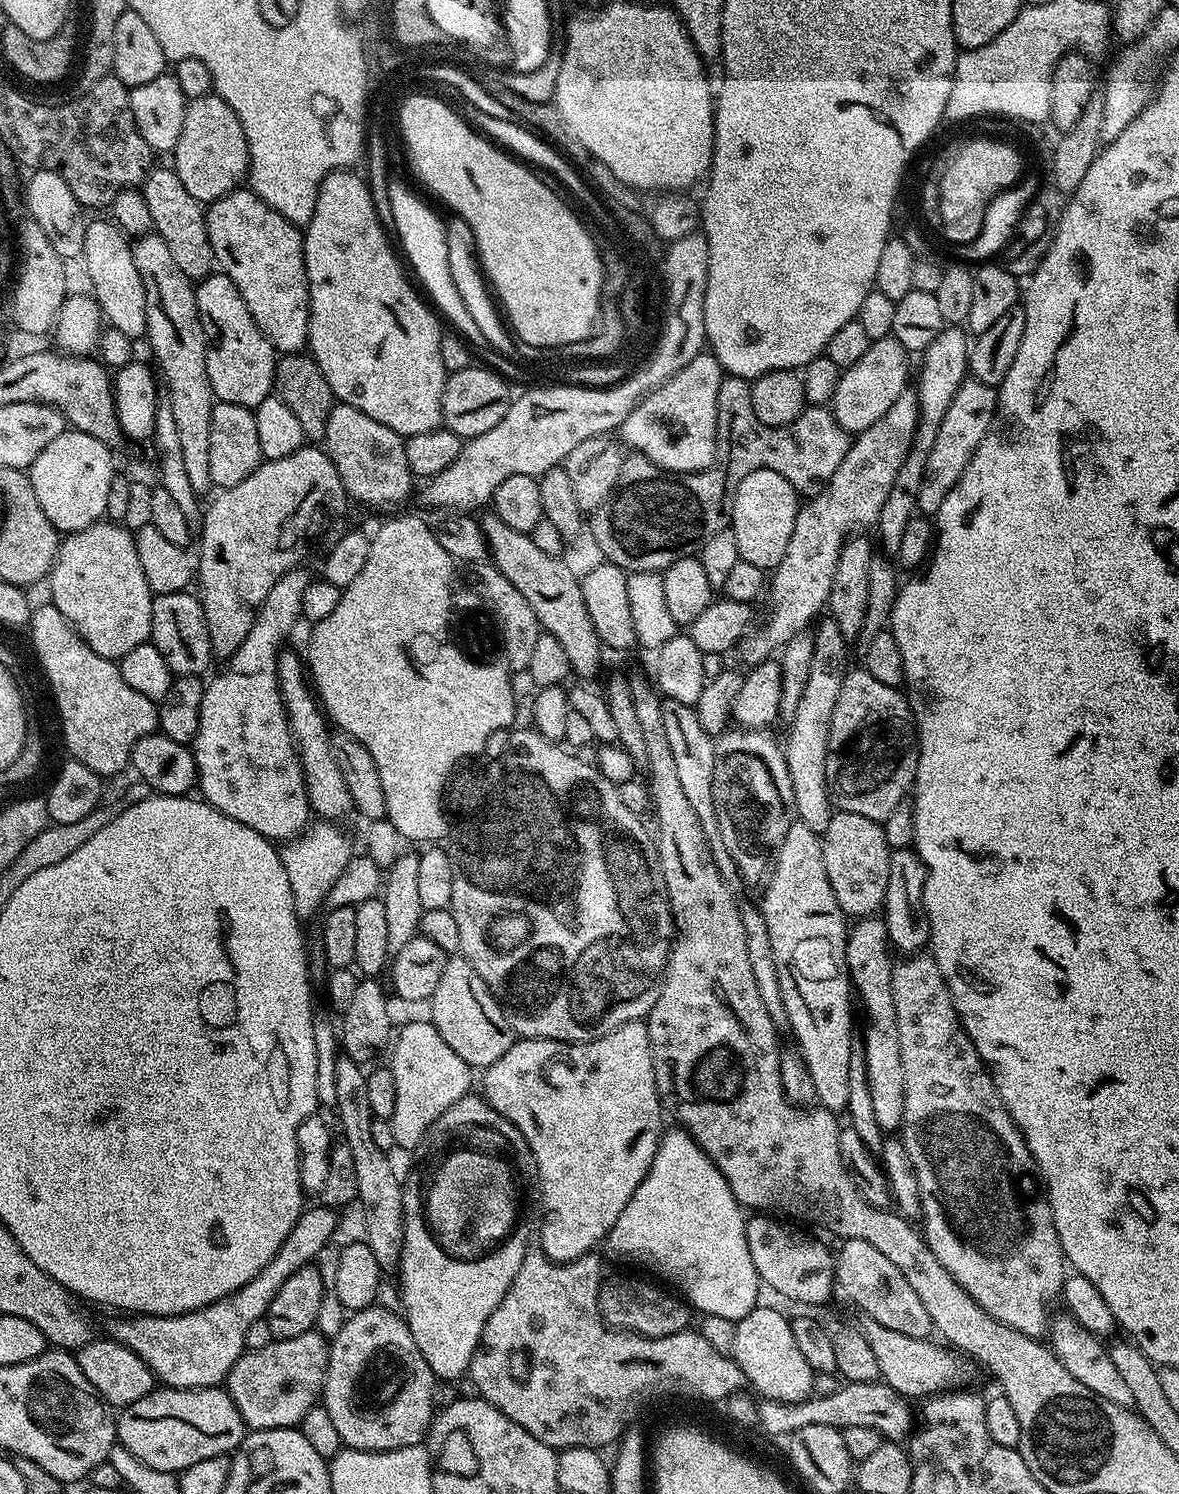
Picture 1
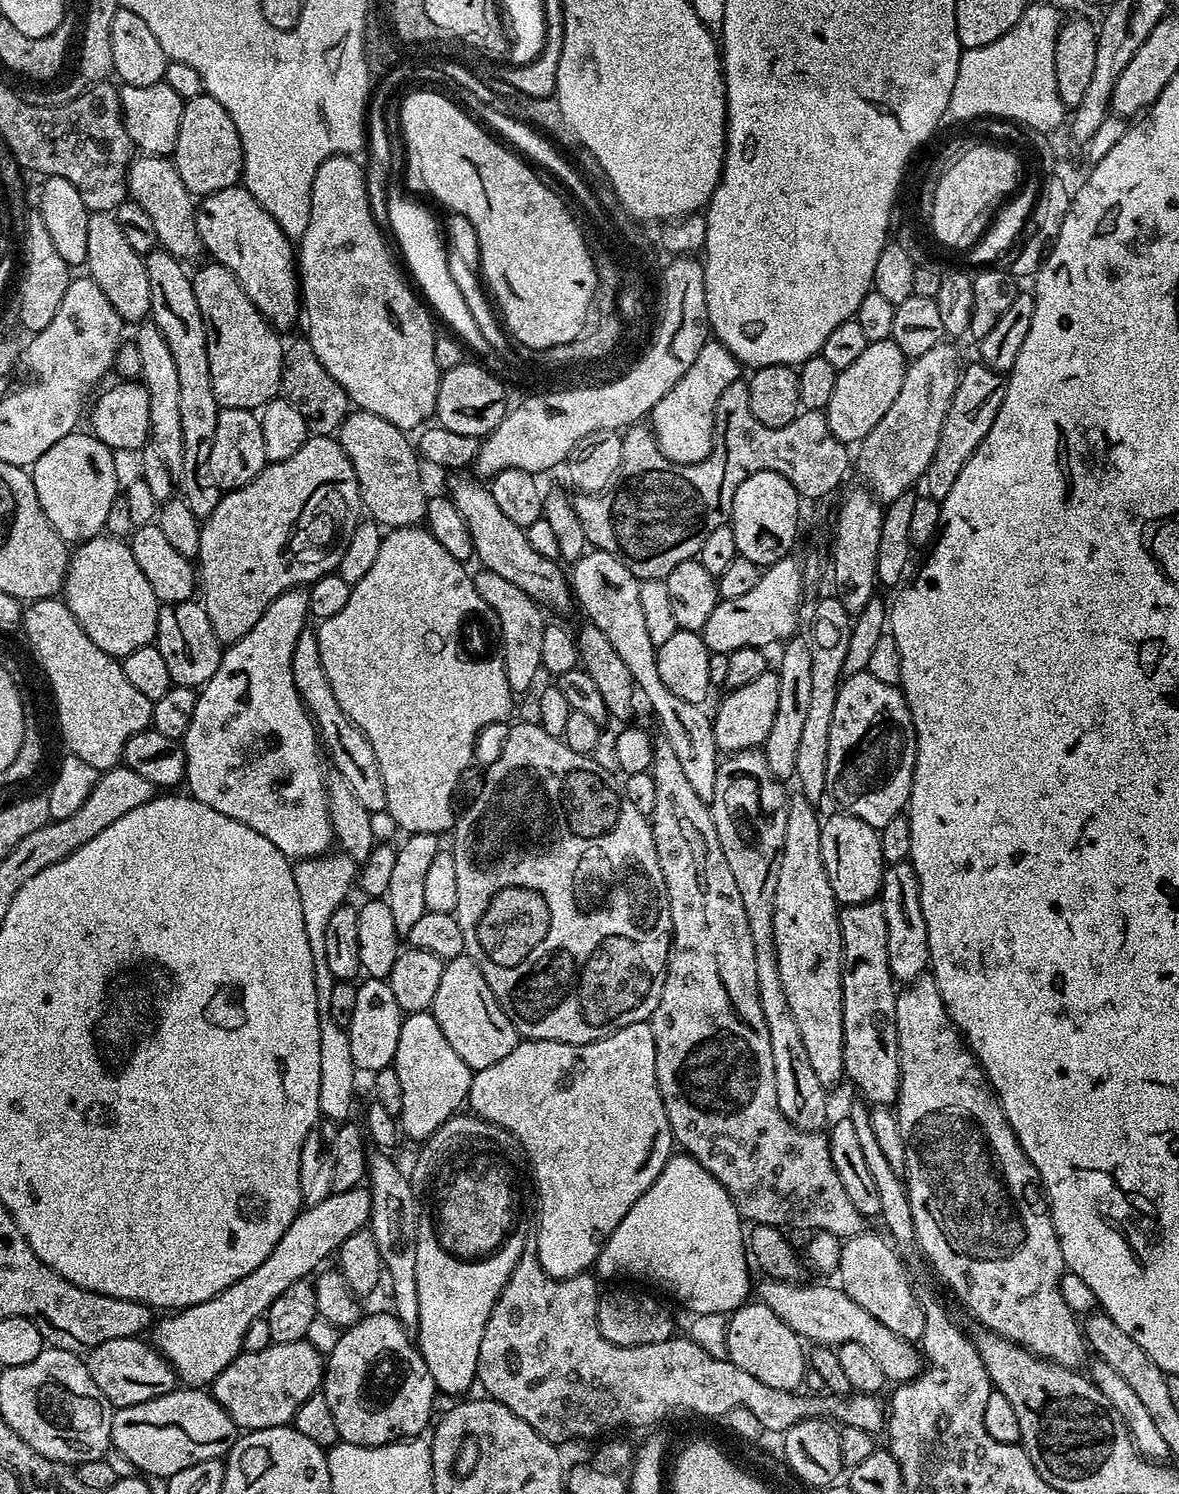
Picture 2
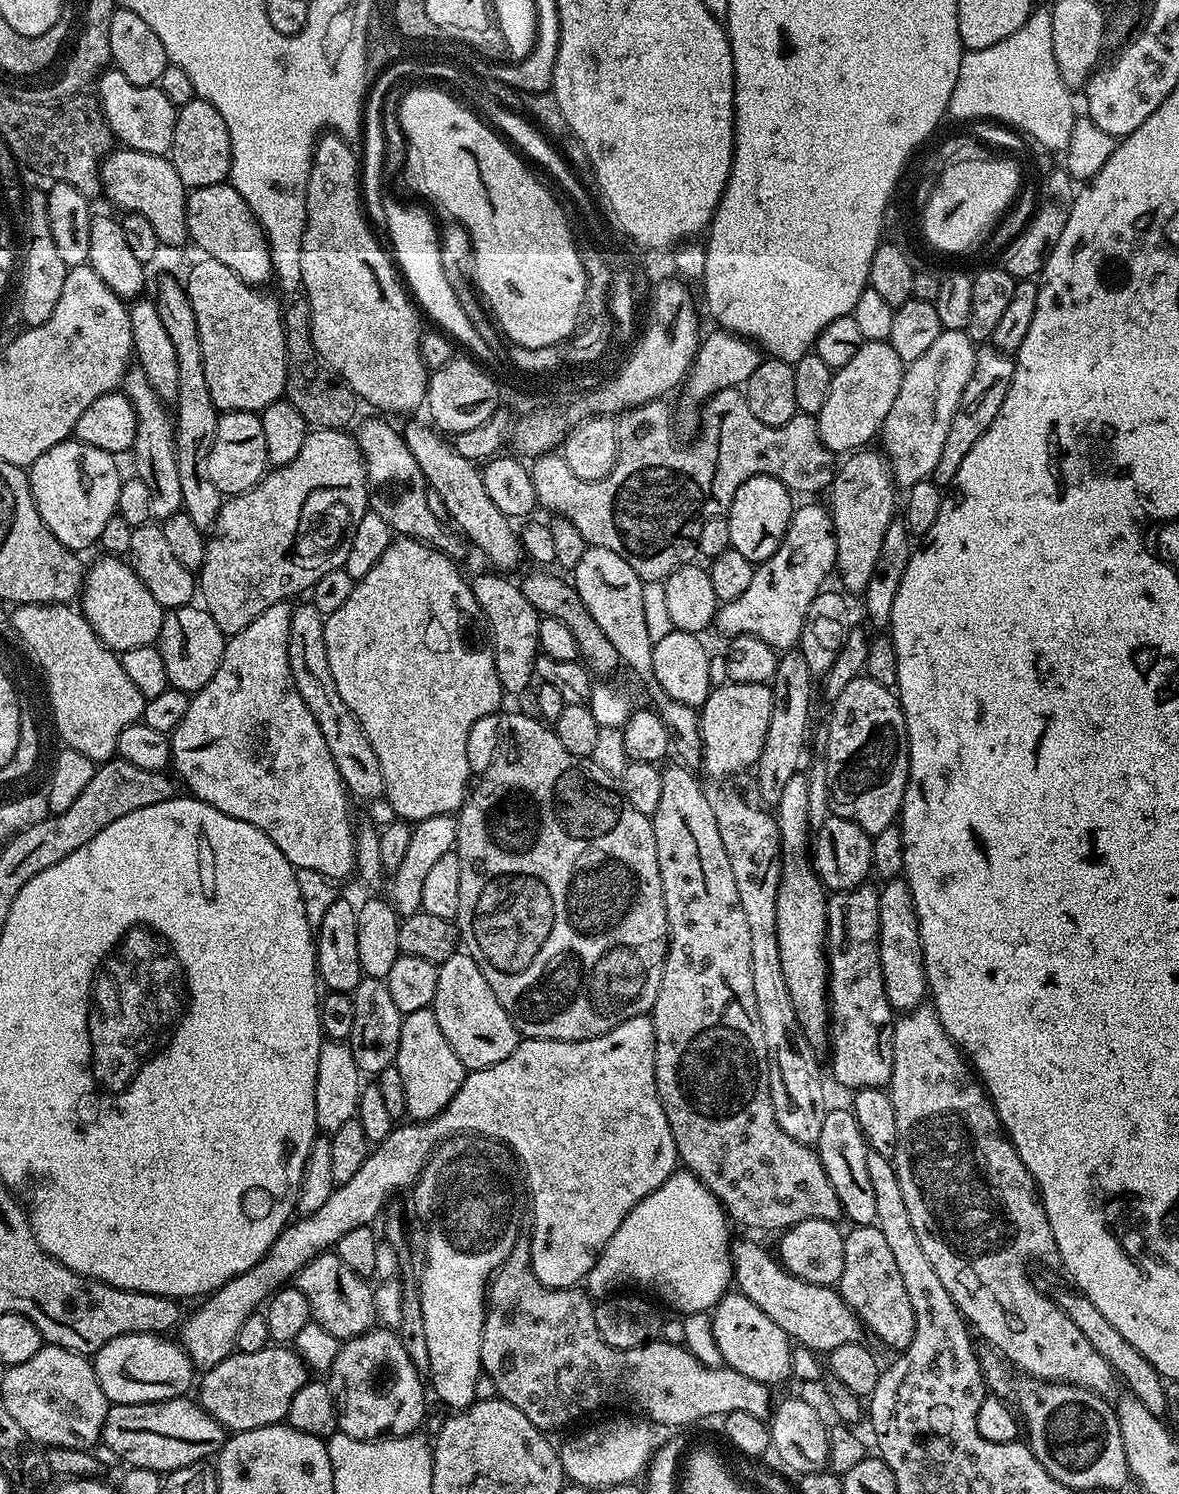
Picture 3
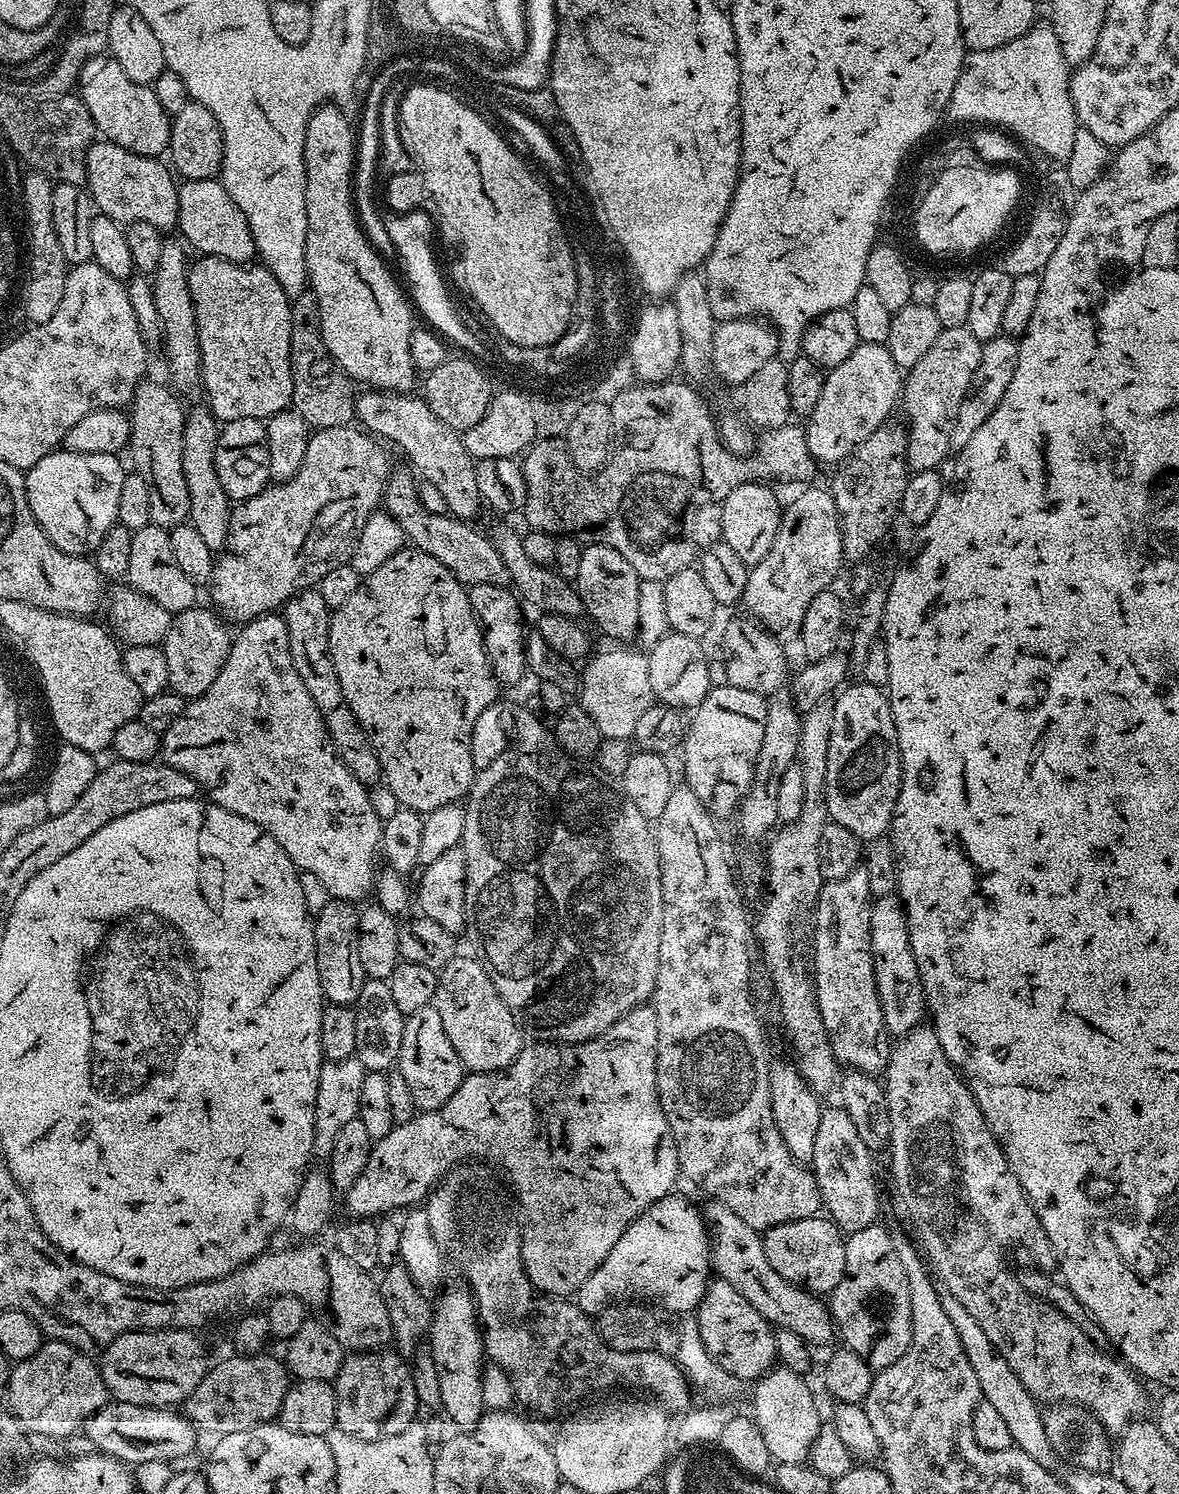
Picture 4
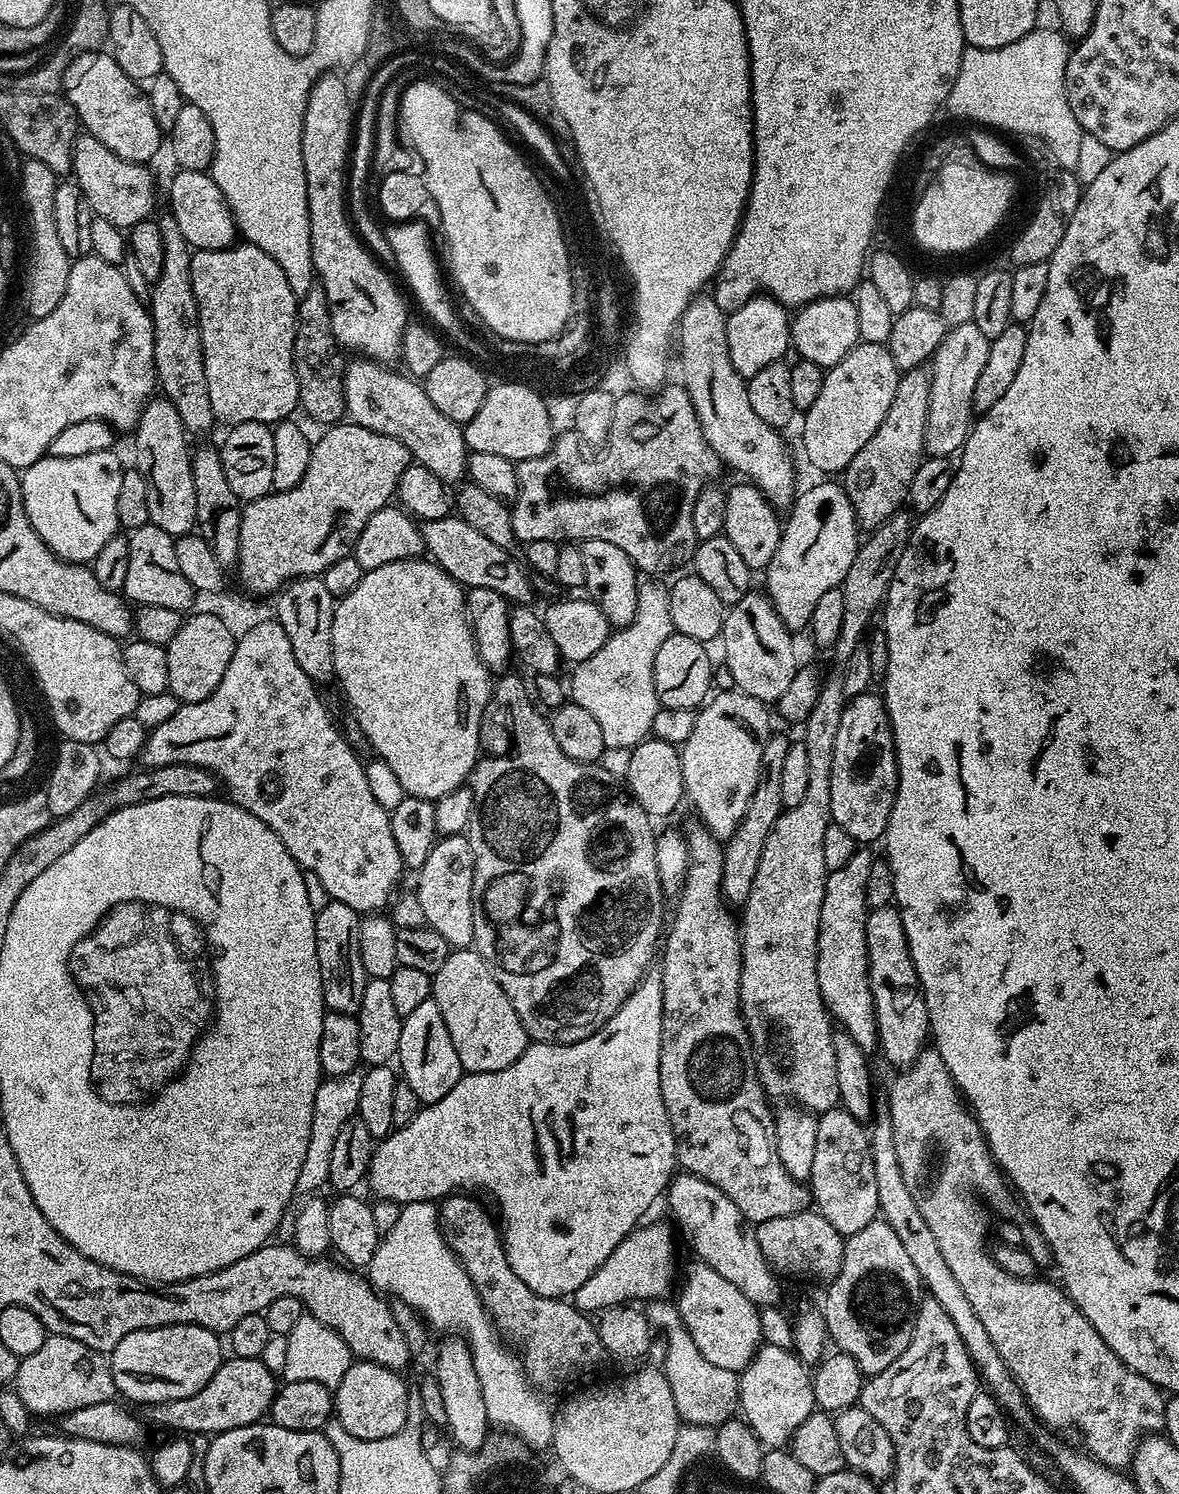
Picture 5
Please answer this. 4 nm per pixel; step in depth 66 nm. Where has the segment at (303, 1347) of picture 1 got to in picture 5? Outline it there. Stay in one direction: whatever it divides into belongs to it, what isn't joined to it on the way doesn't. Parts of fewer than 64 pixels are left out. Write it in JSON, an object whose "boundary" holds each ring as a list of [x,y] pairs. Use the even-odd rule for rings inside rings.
{"boundary":[[[237,1356],[225,1359],[218,1366],[214,1378],[210,1378],[210,1382],[206,1382],[206,1386],[198,1390],[198,1394],[190,1394],[190,1398],[174,1398],[165,1404],[145,1404],[142,1408],[143,1419],[149,1425],[161,1424],[164,1428],[173,1428],[176,1431],[173,1433],[176,1434],[204,1436],[203,1438],[218,1432],[259,1424],[269,1415],[278,1387],[278,1380],[272,1377],[271,1370],[264,1363],[263,1359]]]}

